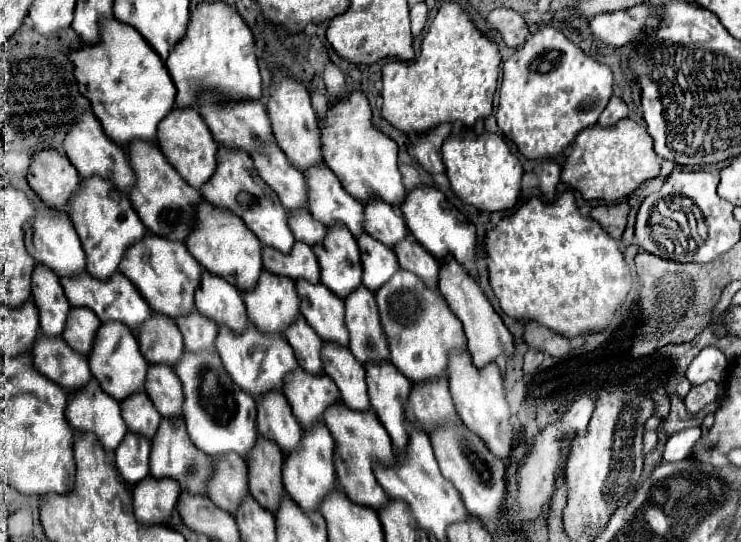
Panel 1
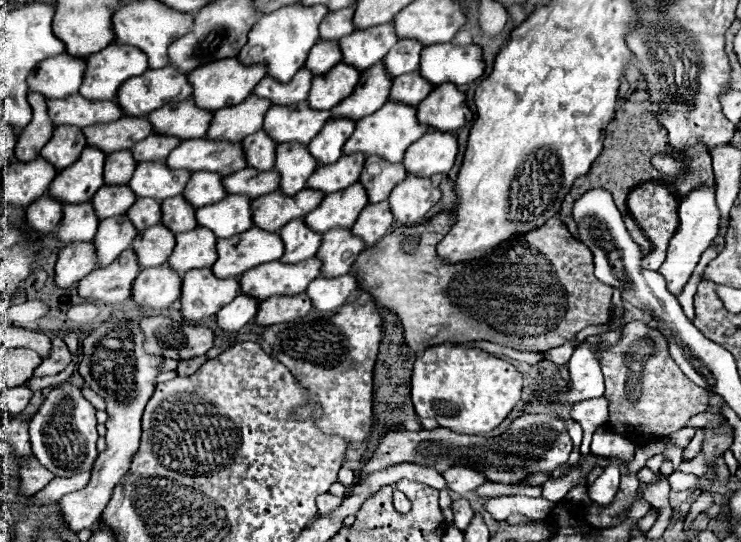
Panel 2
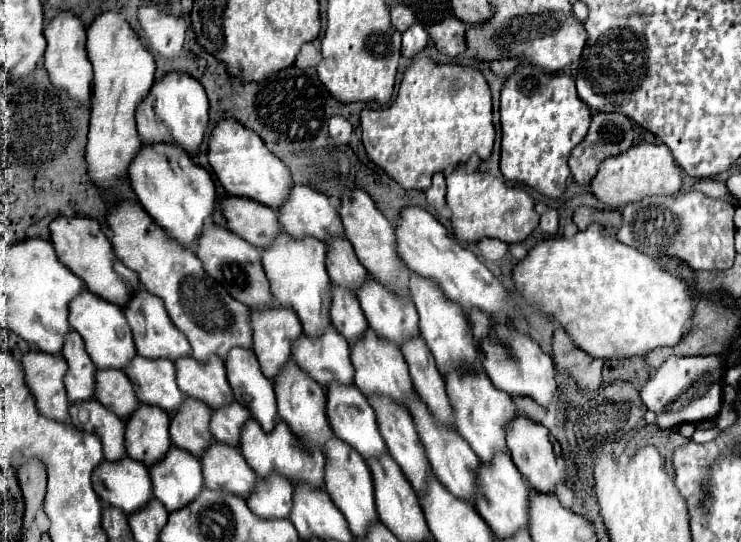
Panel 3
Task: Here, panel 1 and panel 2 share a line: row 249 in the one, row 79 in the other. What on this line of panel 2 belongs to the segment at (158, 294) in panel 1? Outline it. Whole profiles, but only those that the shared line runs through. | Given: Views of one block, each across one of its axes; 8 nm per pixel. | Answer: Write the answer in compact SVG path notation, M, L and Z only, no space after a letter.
M172 66L164 70L146 70L140 78L130 78L120 86L116 100L126 116L138 118L166 104L178 104L192 96L192 86L184 74L176 74Z

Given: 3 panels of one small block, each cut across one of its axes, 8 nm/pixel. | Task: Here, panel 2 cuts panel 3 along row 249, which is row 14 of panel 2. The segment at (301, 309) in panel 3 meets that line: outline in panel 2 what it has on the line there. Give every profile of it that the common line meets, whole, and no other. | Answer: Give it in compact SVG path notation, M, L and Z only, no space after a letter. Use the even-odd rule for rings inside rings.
M300 4L284 6L284 10L276 10L276 14L264 14L252 26L252 30L248 34L248 42L236 58L244 66L264 64L270 78L274 78L278 82L290 82L296 76L296 72L304 66L310 48L318 42L318 26L326 14L328 14L328 10L324 10L324 6L314 6L314 8L308 6L308 10L304 10L304 6L300 6ZM254 46L260 46L262 52L256 58L250 58L248 50Z

